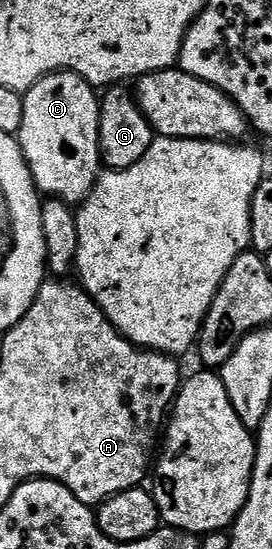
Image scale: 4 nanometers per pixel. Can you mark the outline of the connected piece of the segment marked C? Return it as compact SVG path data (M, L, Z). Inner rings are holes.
M54 72L42 76L24 95L25 119L17 137L27 159L29 170L35 179L35 187L44 197L63 200L70 206L78 206L93 190L101 175L99 158L99 101L96 89L76 72Z

